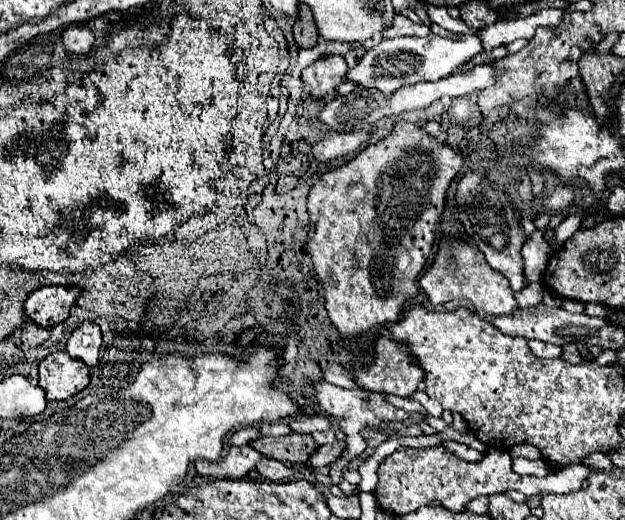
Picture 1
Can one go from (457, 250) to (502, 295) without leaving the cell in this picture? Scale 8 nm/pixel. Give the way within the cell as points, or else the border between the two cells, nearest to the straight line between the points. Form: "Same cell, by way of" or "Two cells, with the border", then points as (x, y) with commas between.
Same cell, by way of (492, 285)

